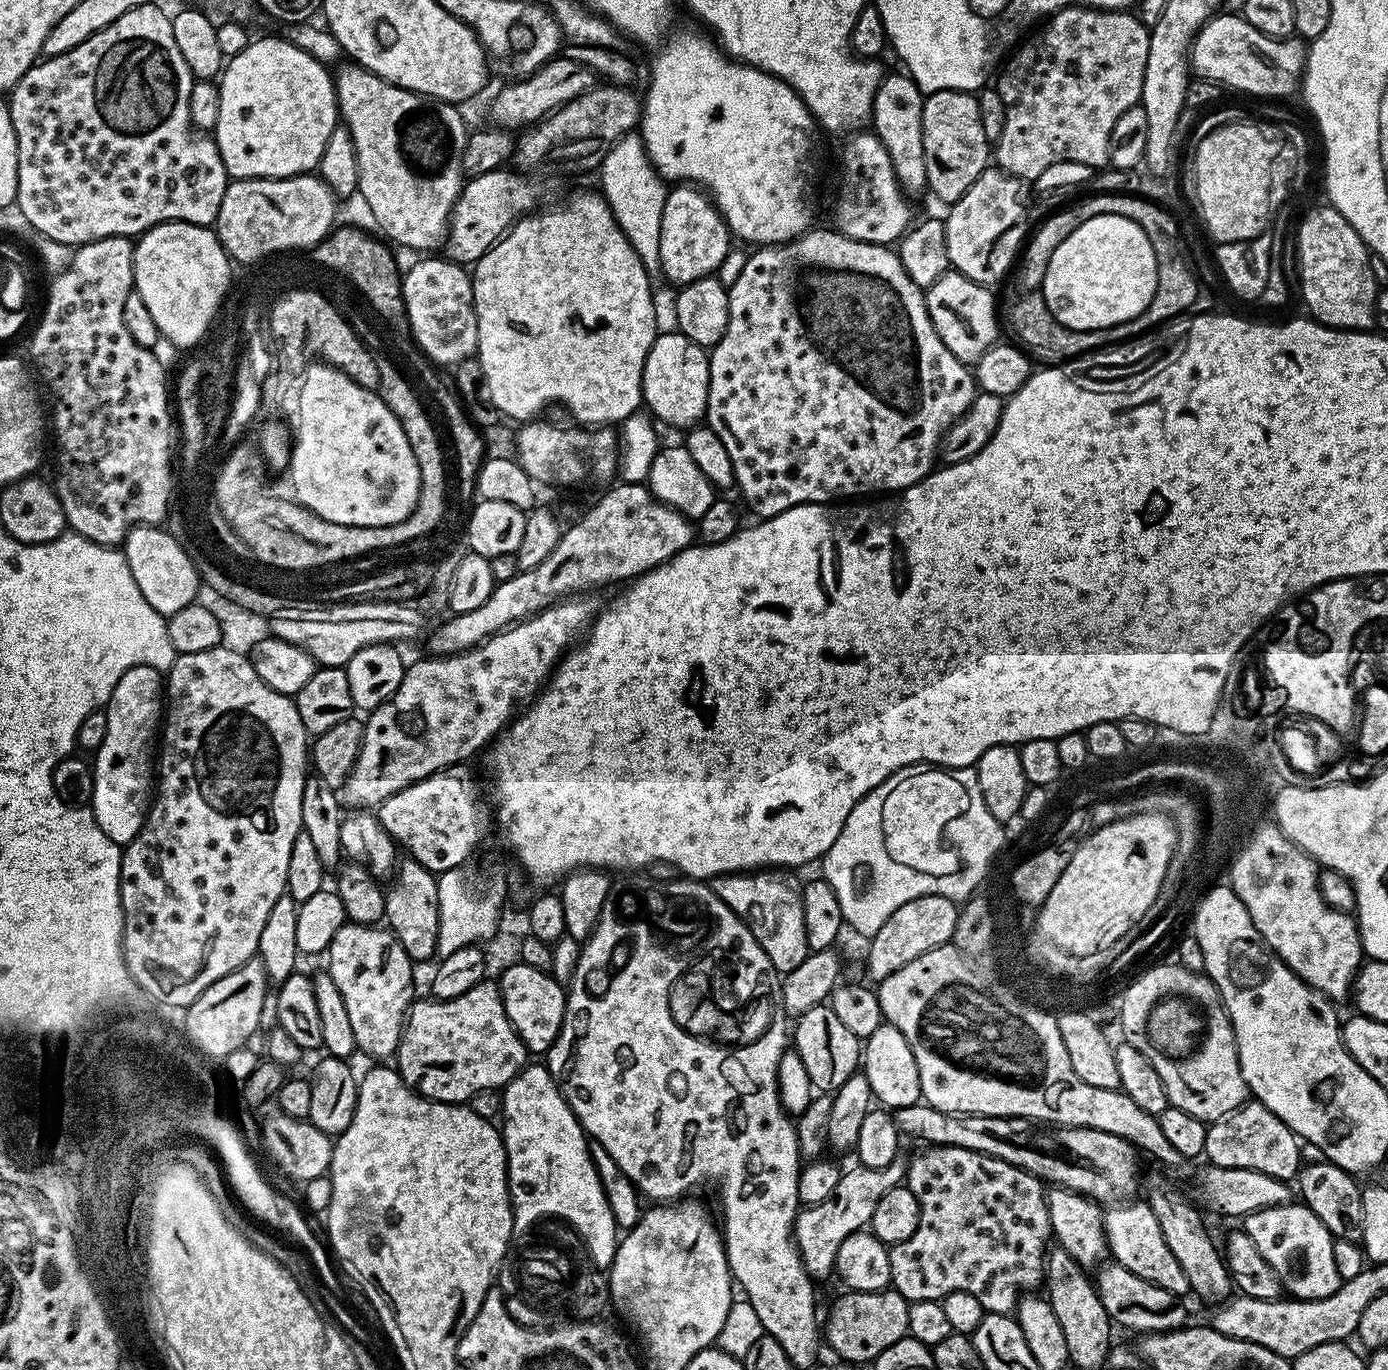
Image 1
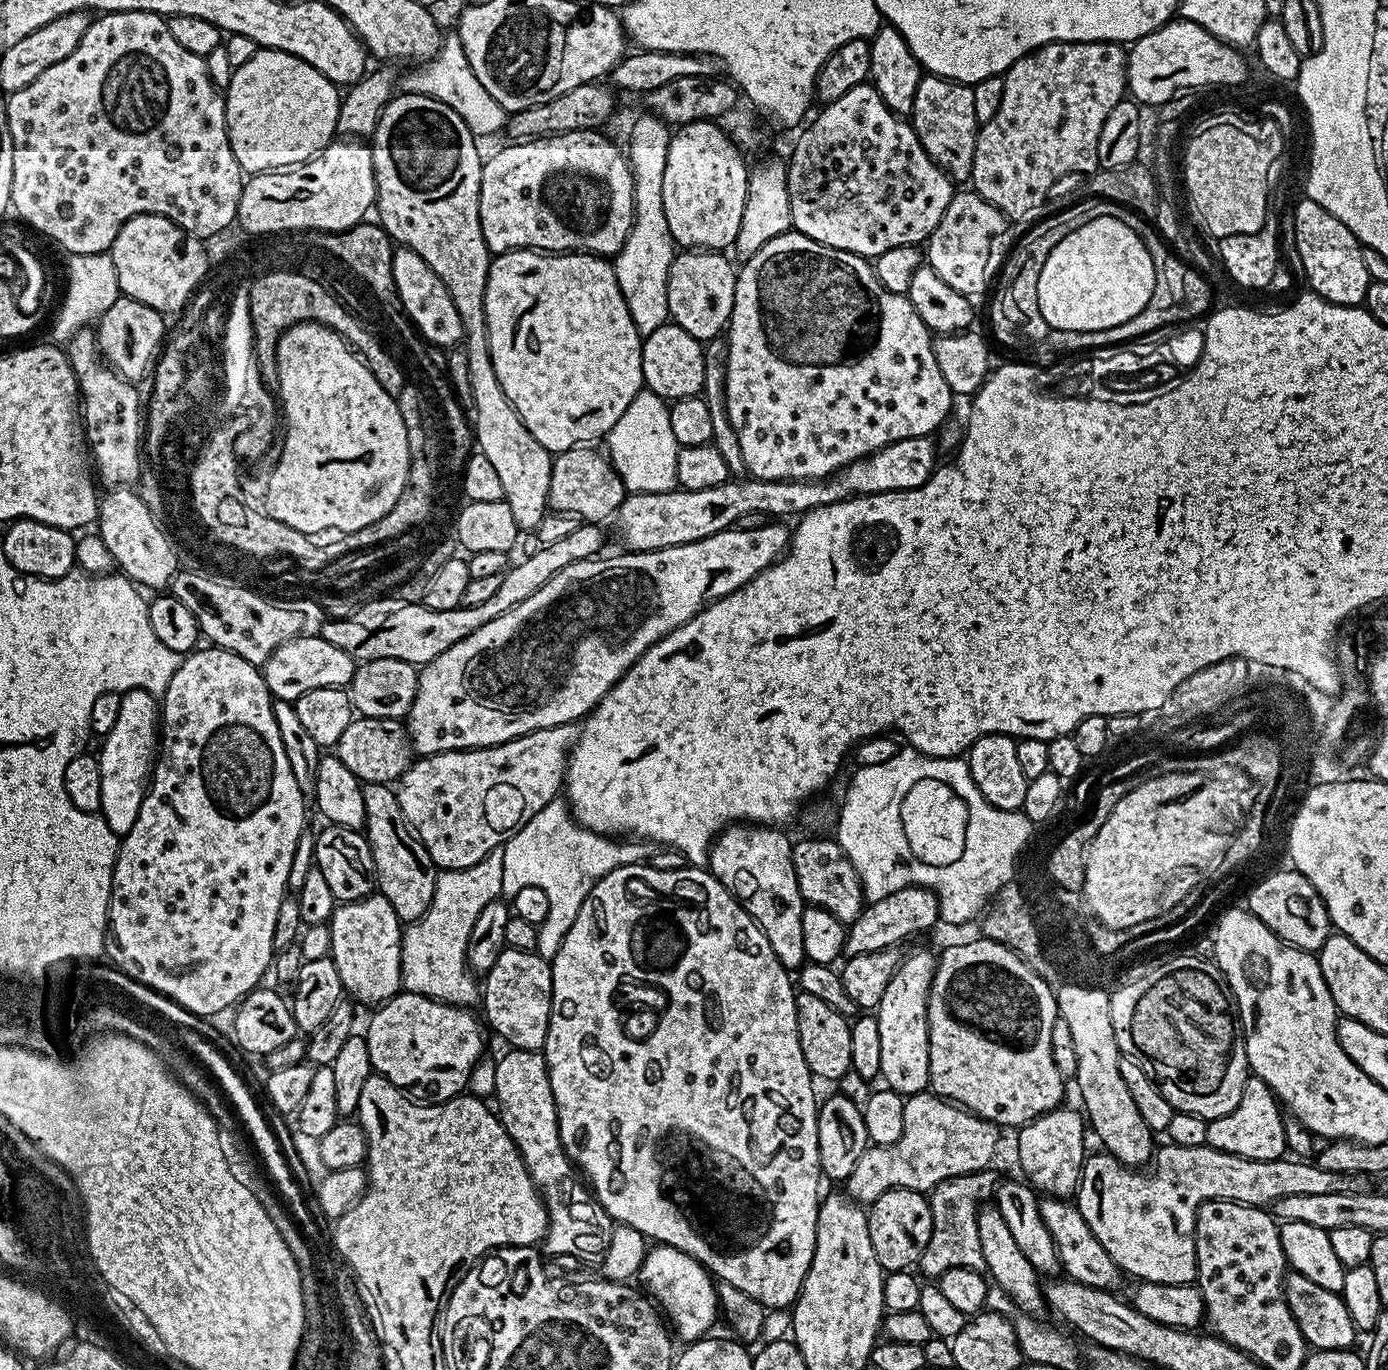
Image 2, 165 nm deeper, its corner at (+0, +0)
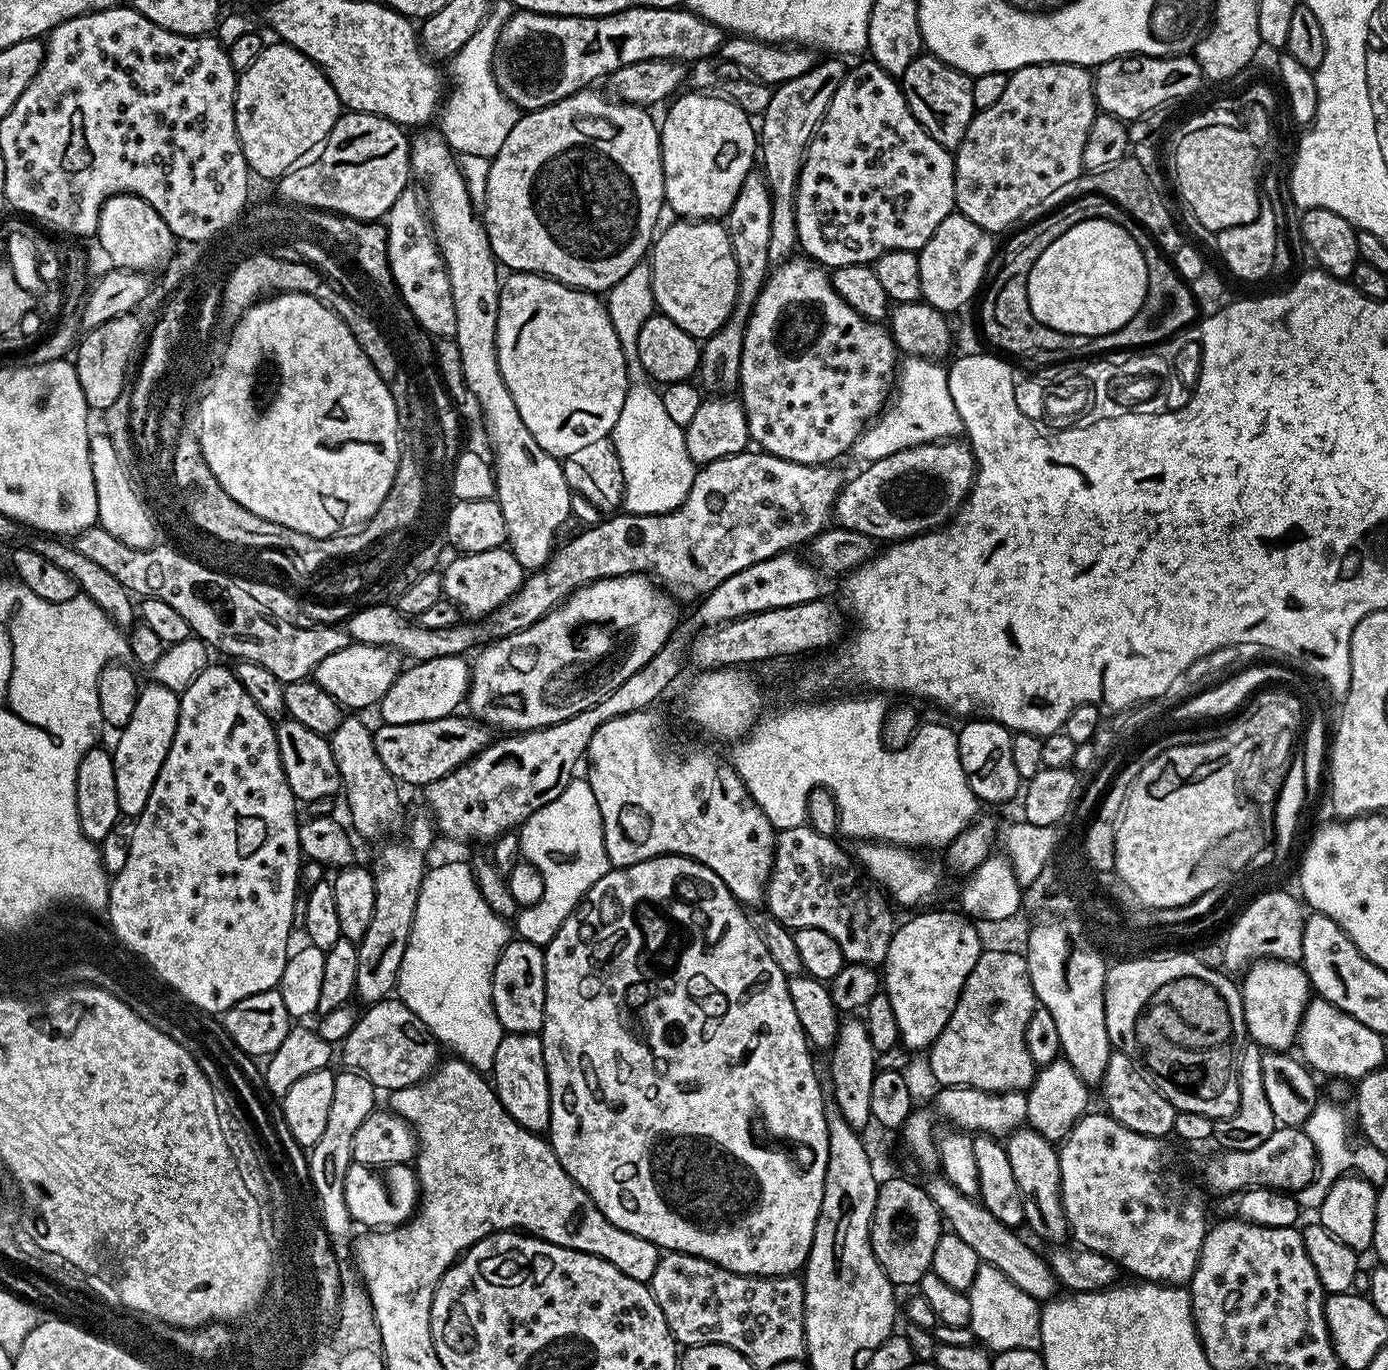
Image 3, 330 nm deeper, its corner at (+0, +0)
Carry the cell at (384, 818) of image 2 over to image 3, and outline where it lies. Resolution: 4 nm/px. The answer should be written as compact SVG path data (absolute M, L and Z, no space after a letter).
M348 714L343 717L340 721L340 725L338 726L338 730L334 730L330 737L330 743L332 746L332 753L334 754L334 766L338 766L338 774L340 775L340 786L342 789L342 797L344 796L344 800L346 803L348 803L348 812L350 815L352 815L352 824L351 827L354 829L356 827L355 835L357 837L360 836L369 836L370 839L376 840L379 838L379 836L384 836L383 838L388 838L393 835L392 832L395 830L396 827L403 825L406 820L406 815L404 816L404 800L402 797L400 797L400 791L402 791L401 785L395 780L394 777L390 774L390 770L386 770L386 766L384 763L382 763L382 758L378 758L378 750L374 750L374 732L373 729L370 727L367 728L366 725L363 724L362 721L359 720L359 715L356 714Z

